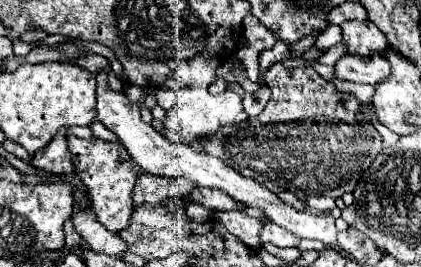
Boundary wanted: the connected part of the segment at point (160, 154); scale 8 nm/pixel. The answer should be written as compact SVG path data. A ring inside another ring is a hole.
M105 83L105 91L97 91L95 109L97 109L97 121L101 121L107 129L111 129L121 139L121 143L129 151L131 159L137 165L141 165L145 171L149 171L153 175L185 177L185 179L193 181L199 189L203 189L203 187L219 189L219 191L227 193L231 199L235 199L237 203L261 209L267 219L271 219L273 223L277 223L283 229L291 231L293 235L303 237L303 239L319 239L325 245L335 247L335 243L337 243L337 227L335 227L333 217L309 215L305 211L297 211L291 205L287 205L285 201L281 201L277 193L269 191L265 185L255 185L253 179L243 177L241 173L237 173L233 167L229 167L221 159L217 159L213 155L207 155L207 153L197 153L189 145L171 143L167 137L163 137L159 131L155 131L153 125L149 125L149 123L145 123L141 119L139 107L135 103L131 103L125 95L119 95L119 93L111 91L111 87L107 83Z

